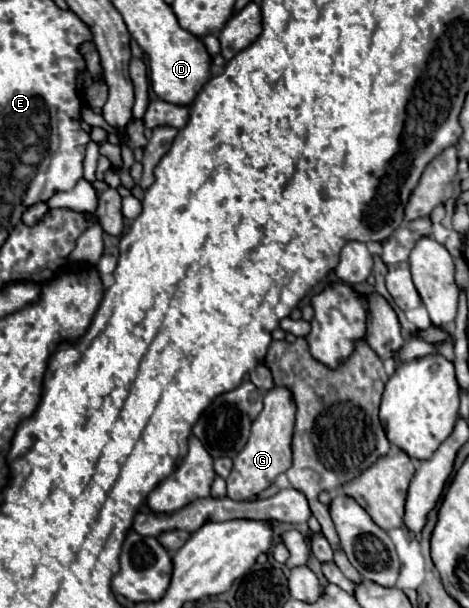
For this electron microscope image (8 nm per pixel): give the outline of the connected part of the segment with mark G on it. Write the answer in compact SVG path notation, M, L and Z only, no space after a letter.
M272 387L264 397L264 409L252 423L252 433L246 447L234 457L234 467L226 479L228 497L234 501L254 499L280 473L290 469L292 431L296 421L296 403L286 387Z

